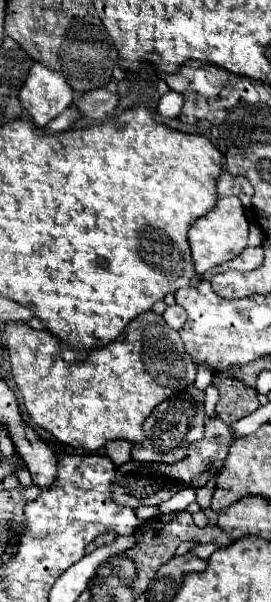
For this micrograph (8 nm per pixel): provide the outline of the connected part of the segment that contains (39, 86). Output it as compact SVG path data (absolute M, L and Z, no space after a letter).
M34 62L18 96L24 112L38 126L46 126L74 102L74 88L64 74Z

